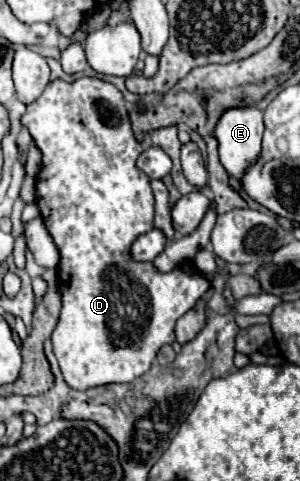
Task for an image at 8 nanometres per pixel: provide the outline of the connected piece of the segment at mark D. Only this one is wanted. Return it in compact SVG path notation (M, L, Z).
M89 76L73 82L51 80L45 92L27 106L21 124L29 130L43 158L35 184L35 204L59 250L57 290L63 306L51 344L63 378L73 390L133 382L149 372L161 346L175 342L175 322L197 304L211 282L191 260L181 262L171 272L159 272L153 262L133 262L129 256L131 244L153 228L155 200L151 178L135 166L139 154L149 148L149 142L147 138L137 140L131 130L129 104L117 86Z

